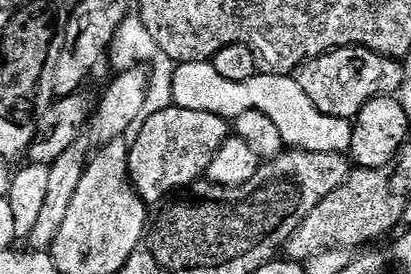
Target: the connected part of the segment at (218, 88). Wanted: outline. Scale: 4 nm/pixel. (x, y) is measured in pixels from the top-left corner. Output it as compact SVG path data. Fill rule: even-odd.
M211 62L181 64L173 74L172 105L185 110L205 110L224 118L236 118L249 111L259 111L277 126L284 145L292 149L344 154L351 150L352 121L321 114L321 110L309 102L309 94L301 90L298 79L291 74L256 74L247 81L229 81L217 74Z

